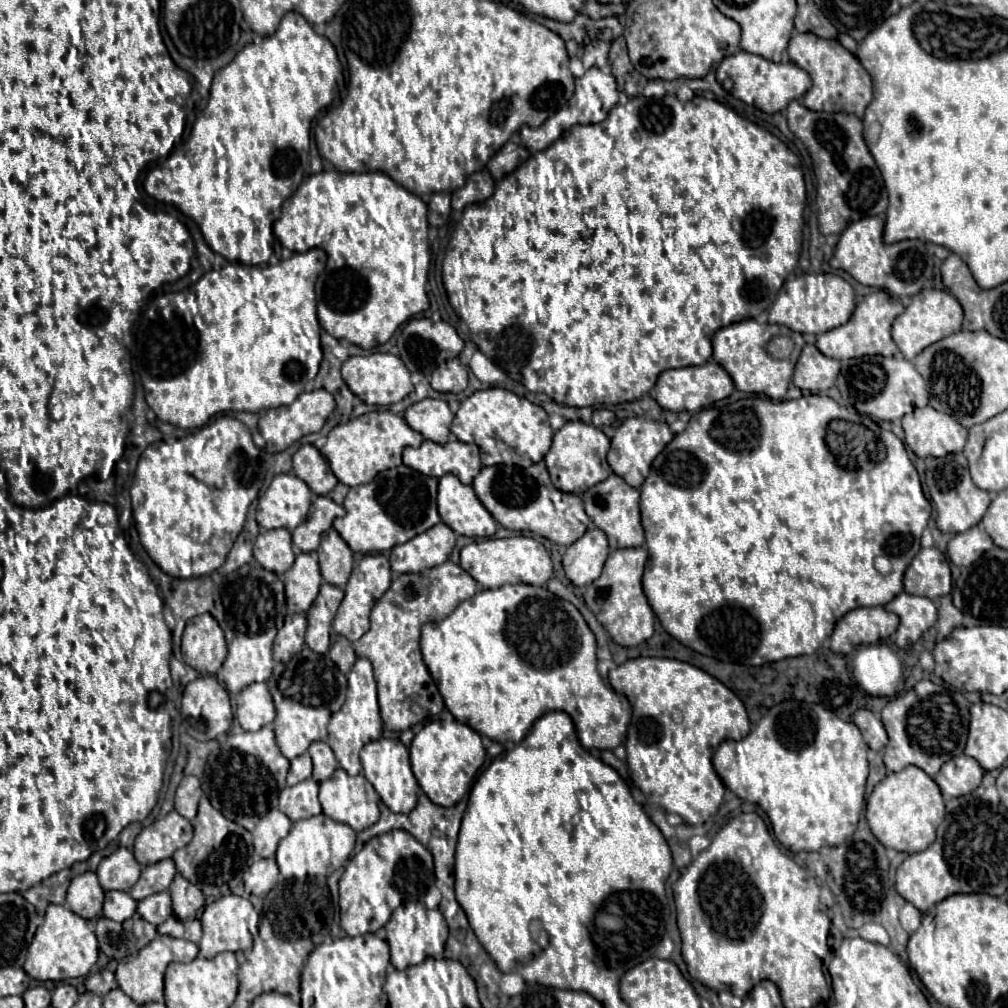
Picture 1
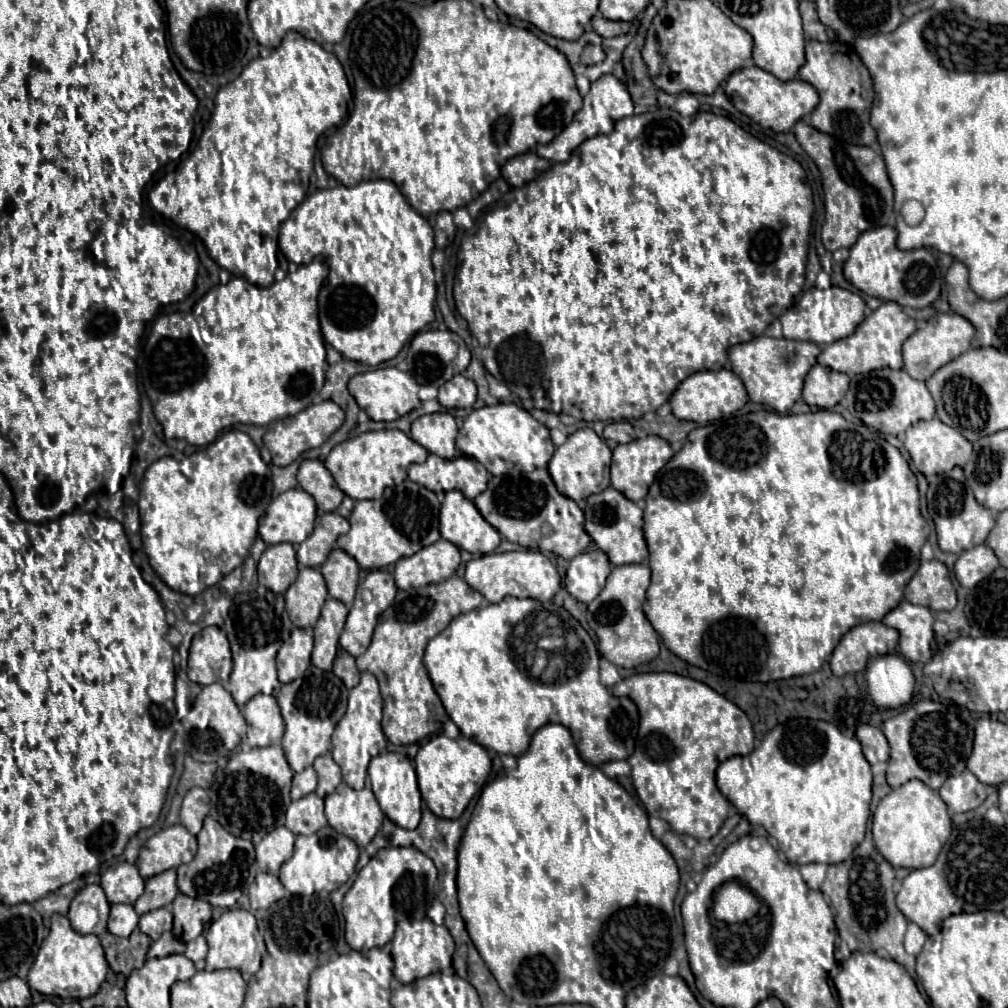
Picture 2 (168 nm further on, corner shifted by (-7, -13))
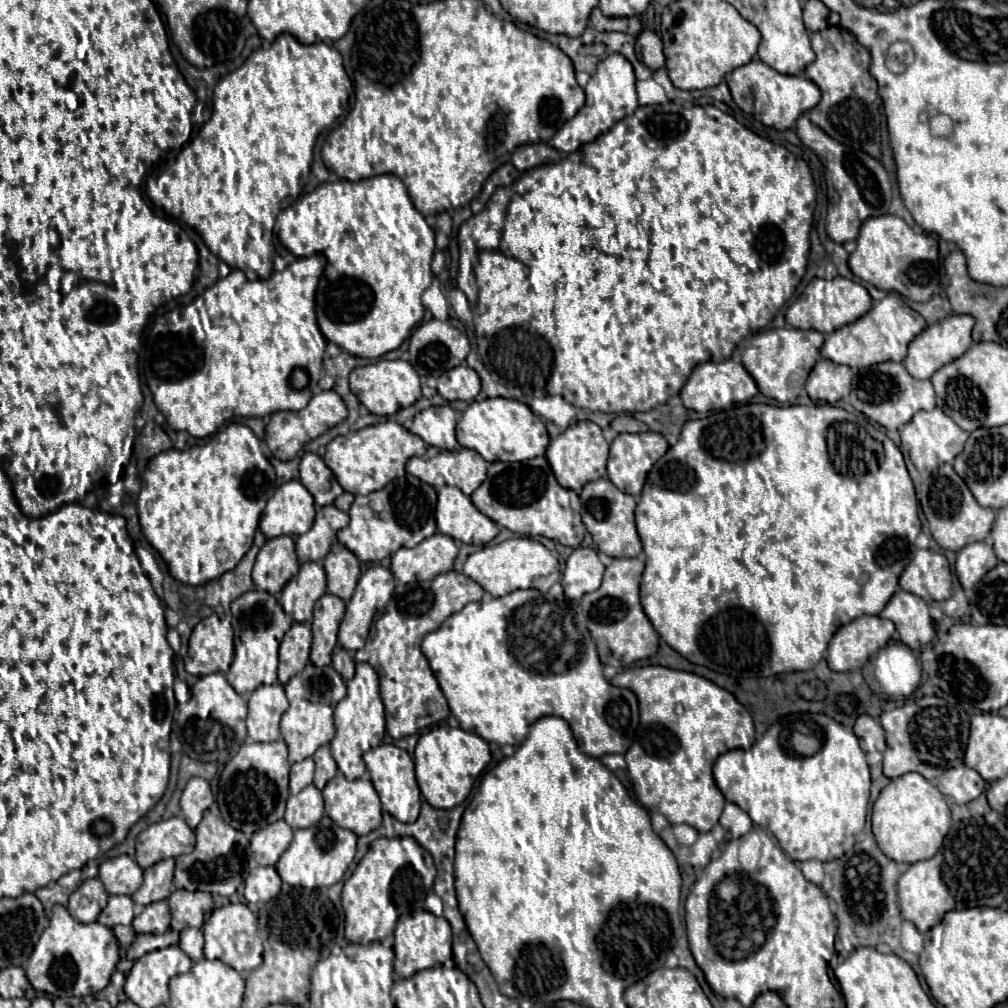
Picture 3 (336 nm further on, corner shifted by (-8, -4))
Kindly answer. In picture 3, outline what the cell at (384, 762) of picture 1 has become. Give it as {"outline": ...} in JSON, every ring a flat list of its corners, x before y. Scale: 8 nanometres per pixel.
{"outline":[[383,743,367,751,363,759,367,763,367,771,371,775,373,787,381,797,383,811,391,813,395,819,403,823,415,823,415,819,419,817,419,807,421,807,421,791,415,781,415,767,413,767,413,759,409,757,409,753,405,749,399,749,397,745]]}

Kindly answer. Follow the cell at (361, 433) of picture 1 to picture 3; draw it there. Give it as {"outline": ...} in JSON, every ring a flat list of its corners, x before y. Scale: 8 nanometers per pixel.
{"outline":[[385,421,363,427,345,437,335,437,327,445,325,463,337,477,339,485,353,495,369,495,371,491,383,489,391,479,405,475,405,463,413,455,425,455,425,443,403,425]]}

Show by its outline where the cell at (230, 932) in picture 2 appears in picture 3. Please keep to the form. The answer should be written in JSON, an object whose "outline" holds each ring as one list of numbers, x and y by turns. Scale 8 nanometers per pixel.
{"outline":[[231,903,225,907,219,907,211,913,211,917,203,925,205,933,205,957,207,959,219,959,227,965,231,965,235,971,251,971,261,965,263,957,263,941,257,935,257,917,245,903]]}

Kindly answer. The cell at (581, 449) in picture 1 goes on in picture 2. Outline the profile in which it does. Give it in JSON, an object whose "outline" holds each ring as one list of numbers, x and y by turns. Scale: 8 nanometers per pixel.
{"outline":[[582,428,570,434,568,440,556,448,552,460,548,462,548,470,558,492,574,502,582,502,590,494,598,494,610,486,610,456,612,450,606,446,606,442,592,428]]}

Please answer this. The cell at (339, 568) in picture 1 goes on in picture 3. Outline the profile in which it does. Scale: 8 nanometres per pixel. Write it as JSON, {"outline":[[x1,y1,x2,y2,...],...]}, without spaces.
{"outline":[[335,543,323,561,323,569,327,573,329,593,341,597,347,603,355,591,361,573,357,557,341,543]]}

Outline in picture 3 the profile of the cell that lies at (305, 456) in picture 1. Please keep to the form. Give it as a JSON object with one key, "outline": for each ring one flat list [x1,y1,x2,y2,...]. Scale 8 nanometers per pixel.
{"outline":[[317,453,303,455,299,463,299,473,301,473,301,483,313,495,317,505,331,505,343,493,335,475]]}

